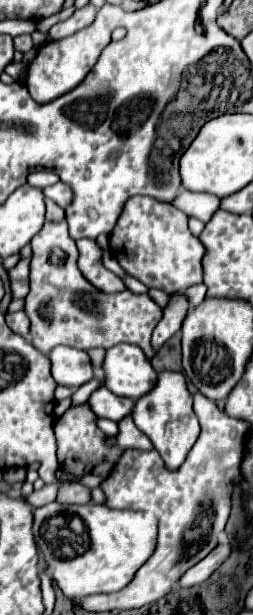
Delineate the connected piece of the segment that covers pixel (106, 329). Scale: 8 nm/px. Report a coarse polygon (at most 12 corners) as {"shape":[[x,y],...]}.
{"shape":[[66,221],[30,241],[32,345],[152,359],[148,295],[96,291]]}

